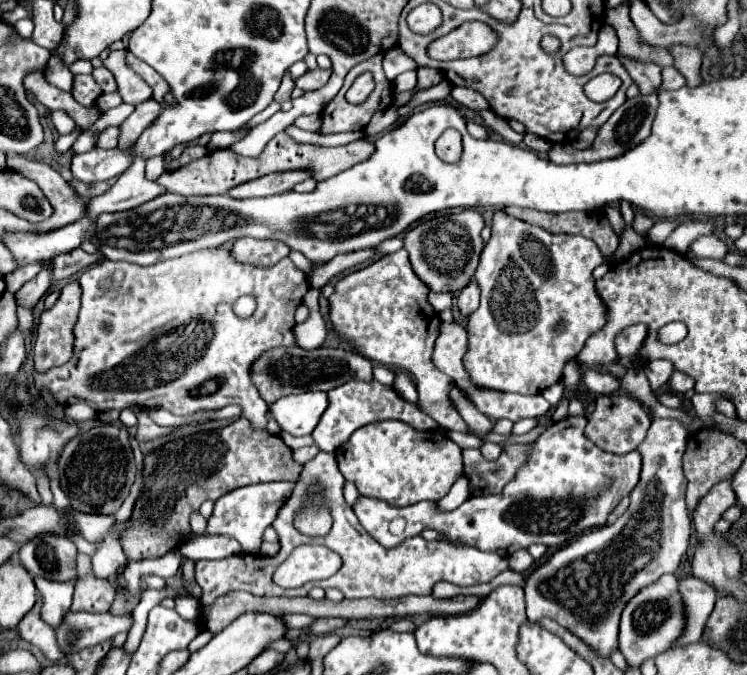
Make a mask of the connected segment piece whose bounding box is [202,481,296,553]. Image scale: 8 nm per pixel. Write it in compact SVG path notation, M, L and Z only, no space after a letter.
M274 481L274 483L258 483L258 485L248 485L234 489L232 493L226 493L214 503L214 513L210 515L206 523L206 531L202 535L228 535L236 539L242 545L244 553L254 553L262 545L262 535L264 531L272 525L276 519L280 505L292 495L294 491L294 481Z

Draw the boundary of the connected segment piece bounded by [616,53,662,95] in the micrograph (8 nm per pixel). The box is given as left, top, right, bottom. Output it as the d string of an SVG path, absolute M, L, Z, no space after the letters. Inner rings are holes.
M616 53L616 57L622 61L626 71L630 73L630 77L638 83L642 95L648 95L648 93L660 89L660 83L662 83L660 65L652 65L650 61L628 61L626 57L622 57L618 53Z

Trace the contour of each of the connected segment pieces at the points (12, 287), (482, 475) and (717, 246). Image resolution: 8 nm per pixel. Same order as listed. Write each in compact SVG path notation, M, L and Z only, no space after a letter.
M29 264L5 275L6 290L16 293L24 283L33 279L41 270L47 268L45 264Z
M528 443L506 445L496 461L486 461L478 449L464 449L464 471L476 493L500 493L516 469L524 465L524 449Z
M704 235L698 241L694 241L694 245L690 247L690 253L694 253L696 257L722 259L728 253L728 245L722 239L718 239L716 235Z

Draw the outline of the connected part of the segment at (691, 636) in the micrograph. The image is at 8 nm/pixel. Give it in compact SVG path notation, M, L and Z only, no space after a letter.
M696 577L682 579L680 593L684 599L684 609L686 609L686 631L678 639L676 645L688 645L702 637L702 629L714 609L718 595L716 591L712 591L712 585L702 583Z

